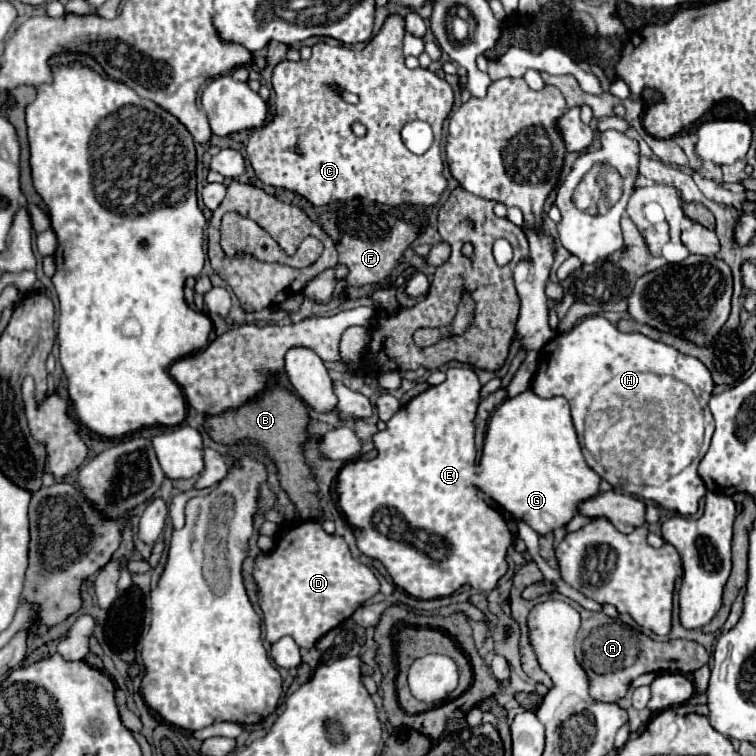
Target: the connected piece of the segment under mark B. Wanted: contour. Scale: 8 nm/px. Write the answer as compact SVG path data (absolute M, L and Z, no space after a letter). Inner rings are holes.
M269 378L267 388L257 396L253 402L247 402L245 406L225 410L225 414L215 414L205 418L205 432L211 436L211 440L219 444L235 444L239 440L253 440L267 448L269 456L275 460L279 474L281 474L281 486L287 490L289 498L299 508L299 514L303 520L321 520L321 504L319 504L319 486L315 476L311 474L311 468L307 464L307 458L303 454L305 442L309 442L307 424L309 424L307 406L301 398L297 398L291 390L281 386L275 378Z

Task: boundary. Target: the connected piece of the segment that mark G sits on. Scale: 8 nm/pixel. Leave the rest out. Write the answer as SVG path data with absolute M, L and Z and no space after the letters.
M525 390L515 398L507 398L493 414L487 426L487 444L477 466L475 486L499 506L511 512L515 518L529 524L539 536L551 534L555 528L563 528L579 510L579 504L597 496L601 478L587 466L577 434L569 414L569 402L561 396L539 398L535 392Z

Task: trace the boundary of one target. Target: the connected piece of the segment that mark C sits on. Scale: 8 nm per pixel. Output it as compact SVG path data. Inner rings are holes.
M393 14L385 20L381 32L361 50L351 50L347 46L329 46L319 42L313 46L313 54L309 60L299 62L281 62L273 70L273 90L275 90L275 118L263 128L255 128L249 134L247 156L257 174L257 178L275 188L287 188L303 198L307 198L315 206L325 206L337 200L351 198L367 198L371 202L381 202L389 206L413 204L413 206L435 206L447 188L447 180L443 176L443 160L441 160L441 138L443 138L443 122L453 106L453 88L439 78L437 74L417 68L409 70L405 66L403 56L403 34L405 22L401 16ZM329 82L337 86L345 86L347 92L355 92L359 96L357 104L343 102L335 92L329 90ZM423 120L433 128L435 142L423 154L417 156L407 150L401 140L401 130L407 122ZM361 122L367 128L363 138L353 134L353 124ZM293 146L301 148L301 156L293 152Z

